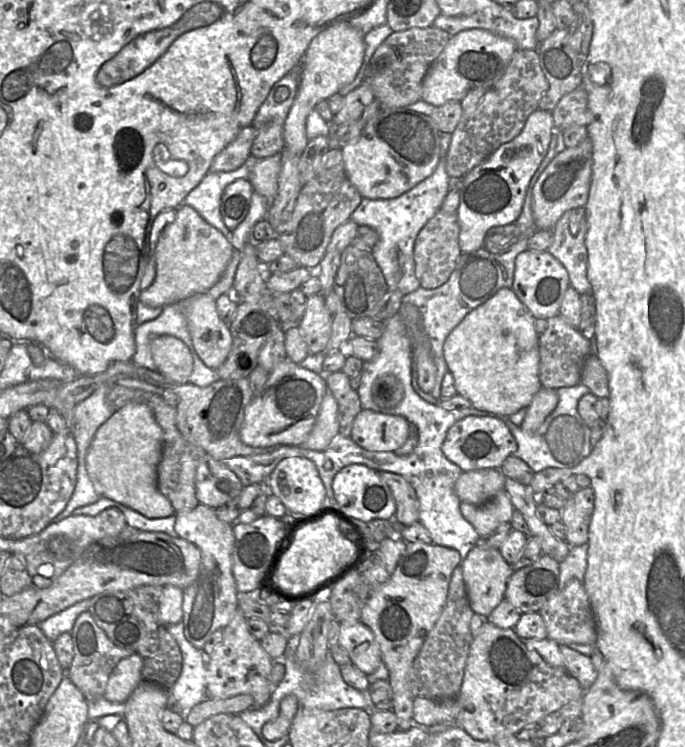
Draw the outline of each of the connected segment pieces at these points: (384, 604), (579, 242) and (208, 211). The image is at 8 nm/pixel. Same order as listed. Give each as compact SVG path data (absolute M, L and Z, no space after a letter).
M434 543L408 544L389 580L372 590L362 609L361 622L374 634L389 672L398 730L412 727L414 696L410 689L410 672L413 661L444 608L452 573L461 562L455 549Z
M571 210L564 212L553 227L553 242L547 251L564 266L568 272L570 286L581 295L592 292L587 276L587 223L582 218L578 233L572 235L569 230L571 214Z
M249 155L245 163L231 172L208 171L201 182L186 196L183 204L194 208L211 226L230 241L231 231L223 222L220 205L224 189L237 179L247 179L258 158Z

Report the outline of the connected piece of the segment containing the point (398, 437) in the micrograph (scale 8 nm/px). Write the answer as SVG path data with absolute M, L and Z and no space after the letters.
M361 409L353 421L350 438L369 451L395 452L409 437L408 425L403 416Z

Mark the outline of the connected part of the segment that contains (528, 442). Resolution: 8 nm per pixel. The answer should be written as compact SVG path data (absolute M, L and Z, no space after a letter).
M579 383L556 390L559 397L556 408L535 431L525 432L508 417L502 417L517 442L517 449L513 455L527 463L535 473L547 468L574 467L593 449L590 440L591 428L581 418L577 409L579 399L590 391L589 388Z

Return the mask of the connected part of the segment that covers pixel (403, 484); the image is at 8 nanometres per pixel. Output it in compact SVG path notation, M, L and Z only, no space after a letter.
M378 471L378 473L390 488L395 499L394 521L400 526L408 526L419 521L419 501L411 483L399 474L386 471Z

